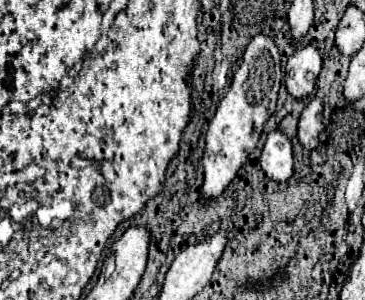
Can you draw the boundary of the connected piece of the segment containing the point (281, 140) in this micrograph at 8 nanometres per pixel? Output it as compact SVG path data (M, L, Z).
M280 128L272 130L266 138L266 144L260 156L262 170L266 172L268 178L276 182L284 182L292 176L292 164L294 164L294 156L292 156L290 138Z

